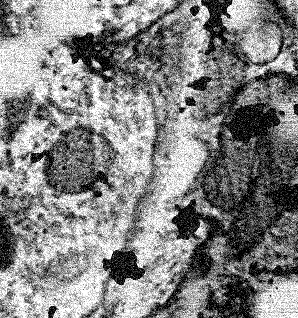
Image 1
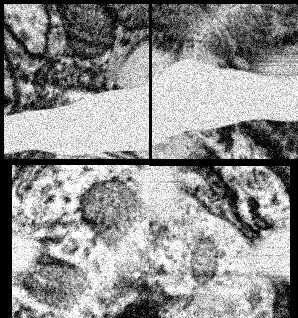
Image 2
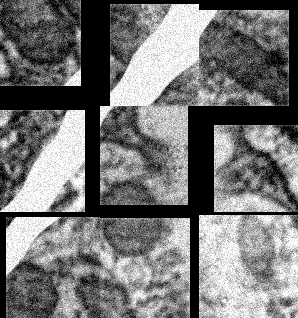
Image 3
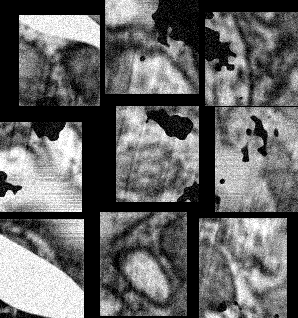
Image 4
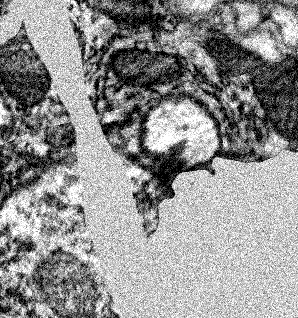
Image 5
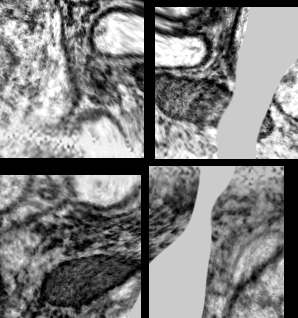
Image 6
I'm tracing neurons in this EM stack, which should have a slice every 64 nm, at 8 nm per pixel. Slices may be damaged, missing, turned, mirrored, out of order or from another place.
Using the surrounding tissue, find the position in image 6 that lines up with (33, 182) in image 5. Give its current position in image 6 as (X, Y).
(66, 35)

